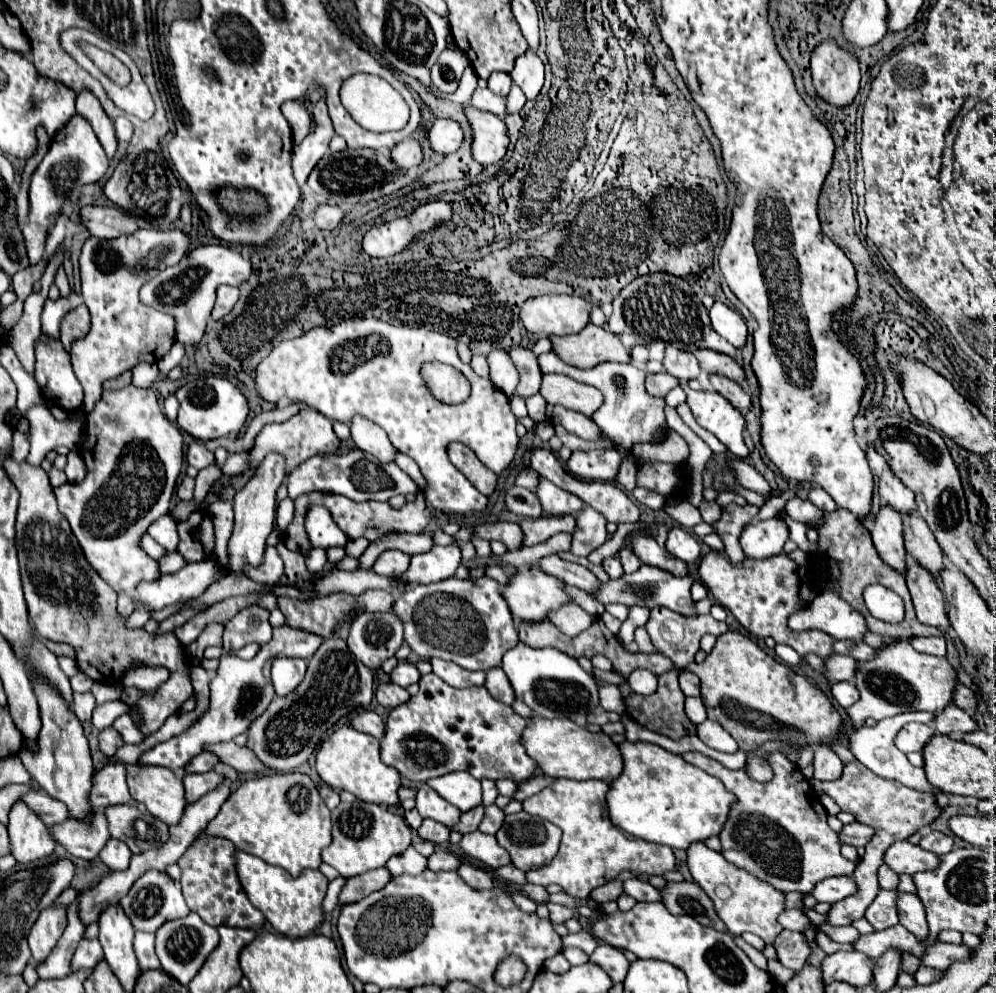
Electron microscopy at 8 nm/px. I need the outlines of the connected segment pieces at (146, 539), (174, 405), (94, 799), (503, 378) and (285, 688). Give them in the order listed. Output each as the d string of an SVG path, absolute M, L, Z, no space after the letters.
M143 535L143 539L141 539L141 547L153 557L153 559L159 559L159 557L163 557L163 553L167 553L151 535Z
M169 395L169 397L165 399L165 403L163 403L163 409L165 409L165 415L167 415L167 419L169 419L171 423L175 423L175 421L177 421L177 409L179 409L179 403L177 403L177 399L175 399L173 395Z
M105 765L103 769L95 771L91 781L89 801L93 811L103 811L107 805L129 803L131 795L125 783L125 765Z
M493 349L489 355L489 367L491 367L491 381L497 389L501 389L505 395L513 395L515 387L519 385L519 371L509 355L509 349Z
M281 657L273 661L271 669L271 679L277 695L287 695L299 687L307 671L307 661L305 659L295 659L295 657Z

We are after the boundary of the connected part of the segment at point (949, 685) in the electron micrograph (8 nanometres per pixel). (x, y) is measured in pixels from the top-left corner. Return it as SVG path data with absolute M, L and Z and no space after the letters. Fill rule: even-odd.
M897 641L877 651L877 657L873 661L859 665L855 685L861 693L861 699L847 709L847 715L851 717L853 725L861 727L867 717L881 721L905 711L943 711L947 705L951 705L957 673L947 657L925 655L915 651L909 641Z

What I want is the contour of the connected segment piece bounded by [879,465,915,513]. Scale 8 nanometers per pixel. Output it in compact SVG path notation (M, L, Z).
M885 465L883 473L879 475L879 495L881 501L895 507L899 513L915 511L915 495L911 493L911 489L899 483L899 477L893 477L889 465Z

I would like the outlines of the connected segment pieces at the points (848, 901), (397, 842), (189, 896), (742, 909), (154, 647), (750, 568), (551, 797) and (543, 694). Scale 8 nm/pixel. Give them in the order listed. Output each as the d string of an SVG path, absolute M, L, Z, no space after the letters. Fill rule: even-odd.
M853 761L853 763L845 765L841 779L831 781L831 783L811 781L811 785L817 791L825 791L829 797L833 797L833 801L841 807L841 811L853 813L859 823L865 823L865 825L869 825L869 827L875 829L875 837L865 845L865 855L857 863L857 869L853 873L853 879L855 879L857 887L859 887L859 891L855 895L851 895L851 897L845 897L843 901L833 903L831 905L831 911L827 915L827 921L833 927L851 925L855 919L861 919L865 915L867 907L871 905L871 901L879 893L877 869L879 869L879 865L883 865L883 853L885 853L885 849L891 843L895 843L895 841L901 841L901 839L911 837L923 825L929 825L933 819L939 817L941 809L935 805L935 797L933 795L921 793L921 791L915 791L915 789L909 789L909 787L897 783L897 781L883 779L883 777L871 773L859 761Z
M339 803L333 811L333 843L323 851L323 861L335 867L345 879L371 869L385 867L391 855L403 853L411 845L411 829L401 815L375 803Z
M201 835L199 839L195 839L193 845L185 851L185 855L177 863L183 869L183 877L181 877L183 897L189 909L213 927L227 925L227 927L261 931L265 925L265 915L251 905L249 897L245 895L239 883L235 851L237 851L235 845L231 845L231 841L223 837Z
M693 843L687 849L687 865L695 883L699 883L703 891L713 899L715 909L731 935L743 935L745 931L749 931L759 935L767 945L775 943L775 937L779 937L779 933L783 931L777 917L779 913L785 911L785 895L779 889L775 889L773 885L767 885L765 881L759 881L757 877L751 877L751 873L747 873L745 869L731 865L721 853L709 849L705 843ZM719 885L729 887L727 899L721 899L715 893Z
M5 455L3 467L7 469L9 479L19 489L19 511L17 511L17 551L19 551L19 565L21 565L21 581L25 591L25 603L29 609L29 621L33 623L35 631L43 639L51 639L57 643L69 643L75 649L75 661L77 667L93 681L97 681L97 667L111 667L105 677L105 683L121 683L127 671L137 669L137 665L131 667L131 661L147 661L143 667L165 667L169 669L169 681L159 685L151 695L141 695L137 701L137 707L143 711L143 733L151 735L157 731L165 719L179 711L181 703L193 693L191 689L191 677L189 669L191 663L185 655L185 649L181 641L175 641L175 633L147 633L145 629L129 629L125 623L127 619L117 613L117 593L87 565L87 559L83 557L83 549L79 549L79 543L75 541L75 535L71 533L71 527L67 519L59 513L53 487L49 483L49 475L35 465L29 465L27 461L15 461L13 455Z
M709 551L699 563L699 579L715 597L715 601L721 607L729 609L733 617L753 637L757 639L773 637L775 643L785 643L793 647L801 657L815 653L821 659L827 659L833 655L835 639L829 633L819 629L793 631L787 625L789 617L803 611L805 605L801 603L801 597L799 597L801 579L797 575L797 563L785 553L779 553L779 557L767 557L763 561L747 561L745 557L741 563L733 563L727 559L725 553Z
M555 779L553 785L545 787L535 797L523 801L523 811L547 819L563 831L561 847L551 865L541 869L527 871L527 881L535 885L561 885L569 895L587 899L591 889L605 885L621 875L621 871L629 871L635 877L641 875L659 875L667 871L675 871L675 855L671 847L647 843L643 839L631 837L611 825L607 817L607 789L609 783L589 779L589 781L573 781L573 779Z
M519 643L503 655L501 667L511 681L515 695L521 695L537 717L559 717L571 719L575 723L585 723L585 717L599 707L599 689L595 679L585 669L581 669L575 657L569 657L553 647L535 649Z

